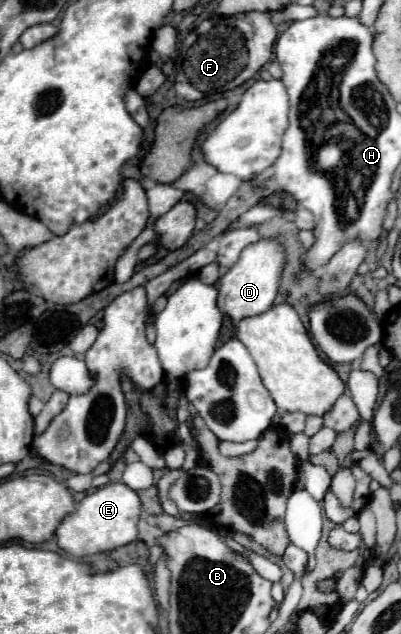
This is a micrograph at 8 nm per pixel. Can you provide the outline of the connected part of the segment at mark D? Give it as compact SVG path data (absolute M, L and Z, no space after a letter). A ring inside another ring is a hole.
M260 239L252 245L248 245L240 259L236 261L234 267L220 279L220 297L218 297L218 307L236 323L244 317L260 315L268 311L278 295L280 287L280 273L282 267L286 265L286 251L280 239Z

